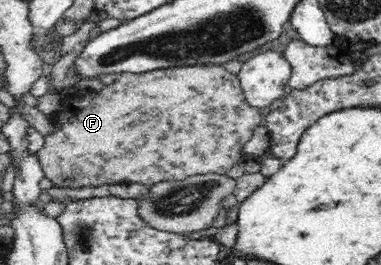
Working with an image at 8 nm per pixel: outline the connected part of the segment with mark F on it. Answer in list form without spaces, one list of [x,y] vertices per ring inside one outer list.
[[[192,65],[186,67],[170,67],[168,69],[147,71],[135,74],[122,72],[116,75],[113,83],[102,84],[100,89],[86,90],[60,100],[60,110],[54,112],[55,126],[43,135],[42,147],[33,153],[42,169],[44,179],[52,182],[58,189],[84,189],[84,187],[102,187],[102,185],[121,185],[122,183],[138,183],[145,186],[156,185],[162,181],[180,181],[194,175],[217,173],[226,175],[235,163],[242,161],[243,145],[250,139],[255,125],[264,124],[264,111],[252,107],[243,100],[243,93],[236,77],[221,65]]]

